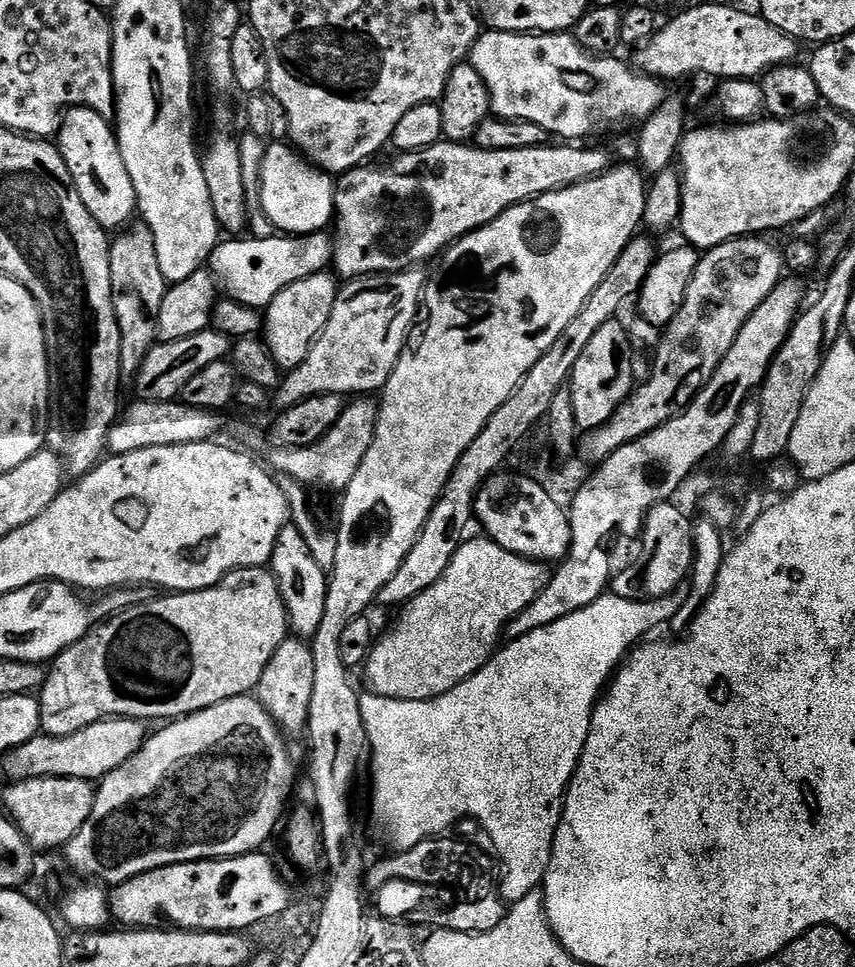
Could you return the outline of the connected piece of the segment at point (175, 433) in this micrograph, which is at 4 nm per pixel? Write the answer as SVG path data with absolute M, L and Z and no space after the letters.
M145 400L127 405L126 411L112 428L110 448L115 455L130 454L134 450L146 450L150 446L182 446L211 441L220 432L221 417L214 412L203 412L189 404L176 400Z

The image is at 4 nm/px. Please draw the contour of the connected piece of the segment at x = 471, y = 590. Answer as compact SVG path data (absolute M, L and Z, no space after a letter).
M486 538L482 540L465 539L461 544L458 554L454 554L454 558L450 562L450 566L446 566L446 574L442 574L442 578L438 578L438 582L434 582L434 586L430 586L430 590L426 590L422 594L418 594L418 598L414 598L403 609L404 612L400 616L400 621L385 634L375 641L372 647L372 652L368 656L366 663L366 671L368 670L368 685L367 687L376 696L382 698L394 698L395 700L433 700L442 694L446 694L450 690L454 690L454 686L458 686L462 682L466 682L466 678L470 678L478 670L482 670L482 666L486 666L486 662L496 655L501 647L502 641L505 639L504 631L508 628L508 623L511 620L516 620L525 611L531 609L532 604L541 596L541 592L546 590L553 578L553 573L547 563L540 563L537 560L529 560L520 558L518 564L520 566L490 566L490 551L497 553L499 547L494 541Z

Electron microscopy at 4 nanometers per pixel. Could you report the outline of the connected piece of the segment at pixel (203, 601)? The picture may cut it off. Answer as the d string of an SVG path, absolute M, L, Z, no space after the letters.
M265 567L238 568L235 571L228 573L228 575L225 576L224 579L221 580L219 585L215 588L203 588L202 590L198 590L197 592L178 592L175 594L164 594L161 595L161 597L161 600L156 600L153 602L153 604L142 605L143 603L141 603L139 606L133 606L119 614L113 615L111 618L108 618L108 621L106 621L100 629L98 629L99 627L97 627L95 630L89 631L88 635L85 636L83 640L80 640L74 646L70 646L64 651L64 653L56 657L54 661L54 667L56 667L56 669L54 669L53 672L49 671L47 673L44 687L39 689L38 692L38 699L40 701L40 724L43 728L43 731L47 733L47 735L70 736L75 732L78 732L83 728L86 728L91 724L94 724L99 720L103 720L105 718L123 718L126 720L142 720L145 722L151 722L151 720L164 720L160 722L171 722L181 716L189 716L192 712L200 712L203 708L209 708L210 706L214 706L215 704L217 704L218 702L222 702L223 700L229 700L230 698L249 695L257 689L257 686L261 678L263 677L268 664L273 660L273 656L275 656L275 652L278 651L279 646L281 646L281 644L285 642L285 640L289 639L290 636L288 612L285 610L285 602L281 596L280 587L277 584L277 580L272 576L271 571L269 569L266 569Z

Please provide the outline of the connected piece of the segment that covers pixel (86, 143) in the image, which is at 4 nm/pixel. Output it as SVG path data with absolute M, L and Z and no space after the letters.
M88 108L71 109L65 115L64 125L60 127L58 147L74 178L74 186L78 186L78 198L86 202L86 210L90 210L101 228L123 229L127 225L124 223L132 215L137 215L138 205L134 182L130 182L126 162L122 162L122 150L113 125Z

